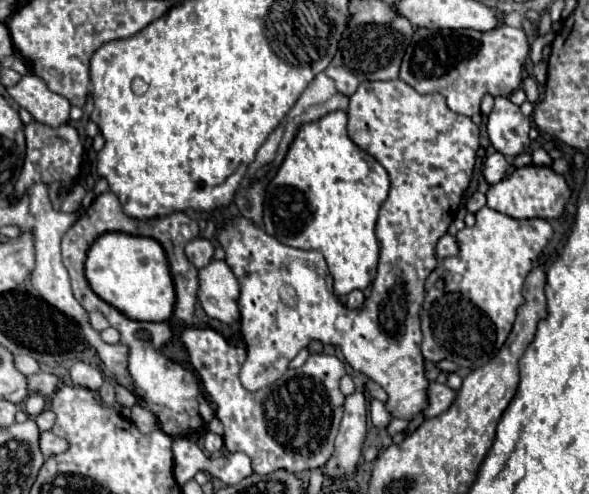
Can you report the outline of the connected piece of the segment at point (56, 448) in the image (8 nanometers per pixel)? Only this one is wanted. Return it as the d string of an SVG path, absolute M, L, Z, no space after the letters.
M41 432L39 436L39 450L43 450L43 456L51 456L51 454L59 454L63 450L67 450L67 442L63 438L57 438L51 432Z

